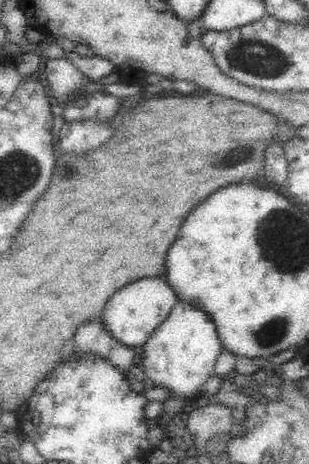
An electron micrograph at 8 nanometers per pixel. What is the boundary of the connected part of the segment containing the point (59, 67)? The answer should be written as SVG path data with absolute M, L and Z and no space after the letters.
M67 58L43 60L41 72L46 84L50 84L51 91L60 104L66 103L68 93L72 93L91 81Z

